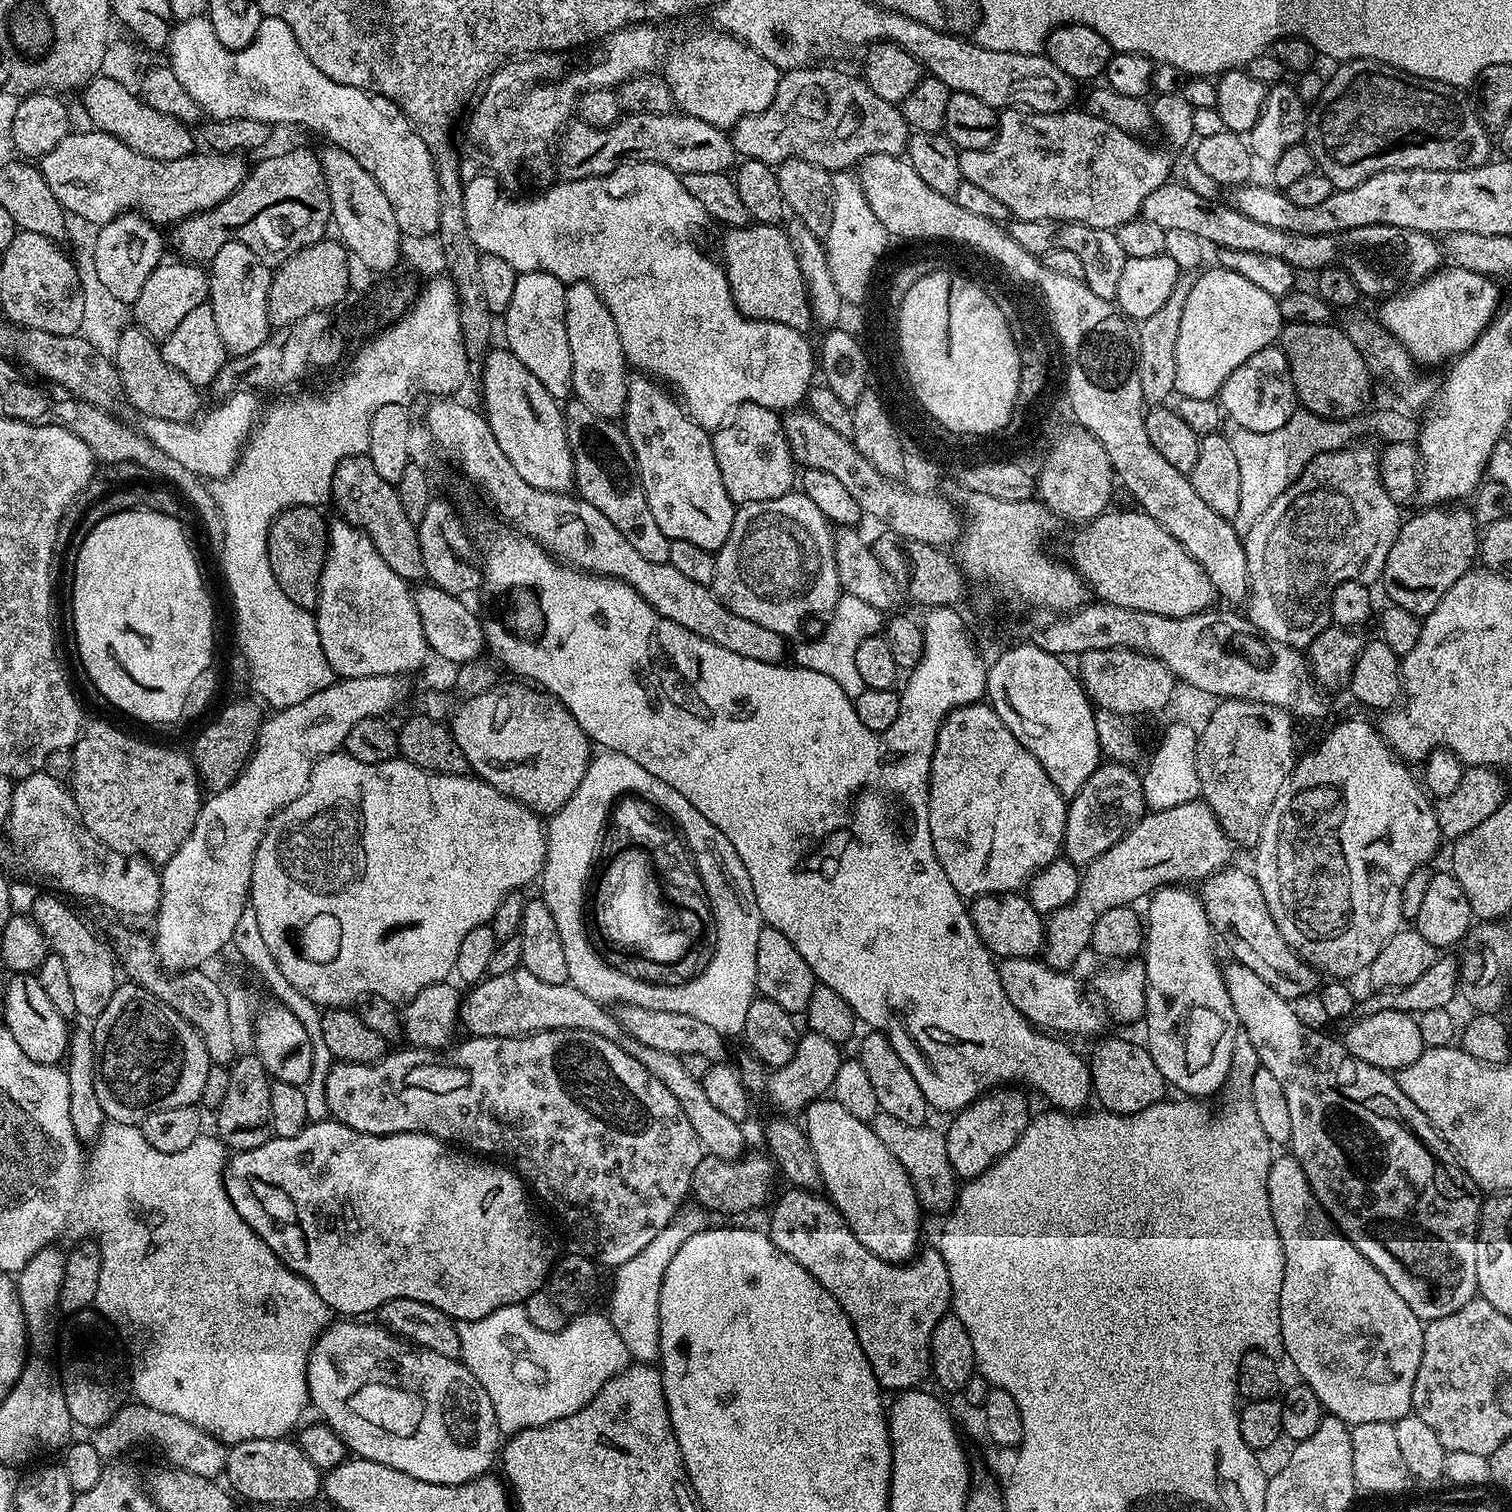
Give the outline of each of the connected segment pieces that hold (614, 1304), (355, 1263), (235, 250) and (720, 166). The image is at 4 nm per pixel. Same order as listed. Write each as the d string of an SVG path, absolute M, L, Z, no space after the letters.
M695 1202L685 1203L674 1218L641 1251L613 1271L614 1284L608 1317L618 1336L625 1343L629 1357L637 1363L655 1363L661 1346L661 1288L666 1269L687 1239L709 1225L710 1214Z
M327 1118L308 1123L294 1138L276 1136L254 1150L236 1152L233 1157L233 1160L231 1157L227 1161L224 1169L224 1185L240 1217L252 1227L254 1234L264 1239L266 1246L274 1250L276 1257L287 1268L312 1283L318 1298L322 1298L322 1302L326 1302L333 1313L344 1318L367 1317L364 1316L367 1312L375 1313L394 1298L414 1298L414 1302L426 1302L457 1322L486 1318L486 1314L498 1310L503 1304L523 1304L530 1294L541 1291L545 1287L548 1273L558 1259L558 1251L552 1245L552 1236L548 1233L543 1218L534 1209L528 1208L529 1189L511 1167L469 1154L459 1147L449 1146L429 1132L375 1136L350 1130L350 1126Z
M226 242L226 246L222 246L218 254L214 254L207 273L207 303L211 304L214 310L214 322L218 325L218 334L221 335L226 350L233 357L249 356L251 352L258 350L258 346L262 346L262 342L266 342L274 331L268 317L268 295L272 285L273 269L263 264L258 254L250 250L250 246L242 246L242 242Z
M634 112L621 115L609 128L596 128L583 122L569 123L558 148L558 160L564 163L560 168L564 180L605 176L622 164L661 164L683 177L699 172L728 172L737 163L738 153L725 129L710 126L710 122L702 122L702 118Z

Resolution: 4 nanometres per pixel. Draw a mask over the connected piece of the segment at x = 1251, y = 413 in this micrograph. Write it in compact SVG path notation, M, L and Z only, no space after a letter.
M1278 346L1258 350L1251 358L1246 358L1230 378L1220 387L1218 403L1223 415L1233 420L1236 428L1250 431L1274 431L1285 426L1287 420L1298 411L1298 401L1294 382L1290 374L1290 362Z

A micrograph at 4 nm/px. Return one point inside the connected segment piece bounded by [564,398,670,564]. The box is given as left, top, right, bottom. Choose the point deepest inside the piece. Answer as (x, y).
(605, 471)

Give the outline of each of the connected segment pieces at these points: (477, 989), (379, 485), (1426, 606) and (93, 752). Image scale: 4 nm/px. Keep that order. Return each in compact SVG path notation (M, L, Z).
M523 966L515 968L510 974L488 976L471 989L469 996L465 995L460 1002L460 1019L465 1033L472 1036L529 1036L532 1032L545 1032L546 1030L586 1030L590 1034L598 1034L607 1040L619 1041L622 1036L620 1024L615 1015L605 1005L599 1004L594 998L586 998L582 990L574 985L551 984L542 982L530 974Z
M368 455L351 456L337 466L332 479L330 500L333 505L336 503L340 511L337 513L346 523L360 528L374 542L374 546L378 546L378 554L386 558L386 566L390 566L394 574L409 582L425 579L417 525L412 524L406 516L402 498L398 498L396 493L396 485L382 479L378 470L374 470L374 462L370 462Z
M1428 506L1401 523L1398 538L1394 538L1394 546L1386 556L1382 577L1384 592L1395 607L1421 618L1429 616L1442 602L1446 590L1473 571L1481 533L1475 515L1460 507L1464 506Z
M91 722L83 725L71 754L73 772L70 791L82 814L82 822L92 824L90 834L100 832L98 839L104 836L101 842L108 840L105 845L116 844L116 849L120 848L120 840L132 840L132 844L140 844L140 848L148 848L148 852L152 852L151 863L157 866L166 863L164 856L174 858L178 846L182 846L190 830L194 830L194 822L202 803L200 776L196 773L196 761L191 755L187 751L179 752L176 748L147 744L136 736L127 736L122 729L115 728L112 724Z

